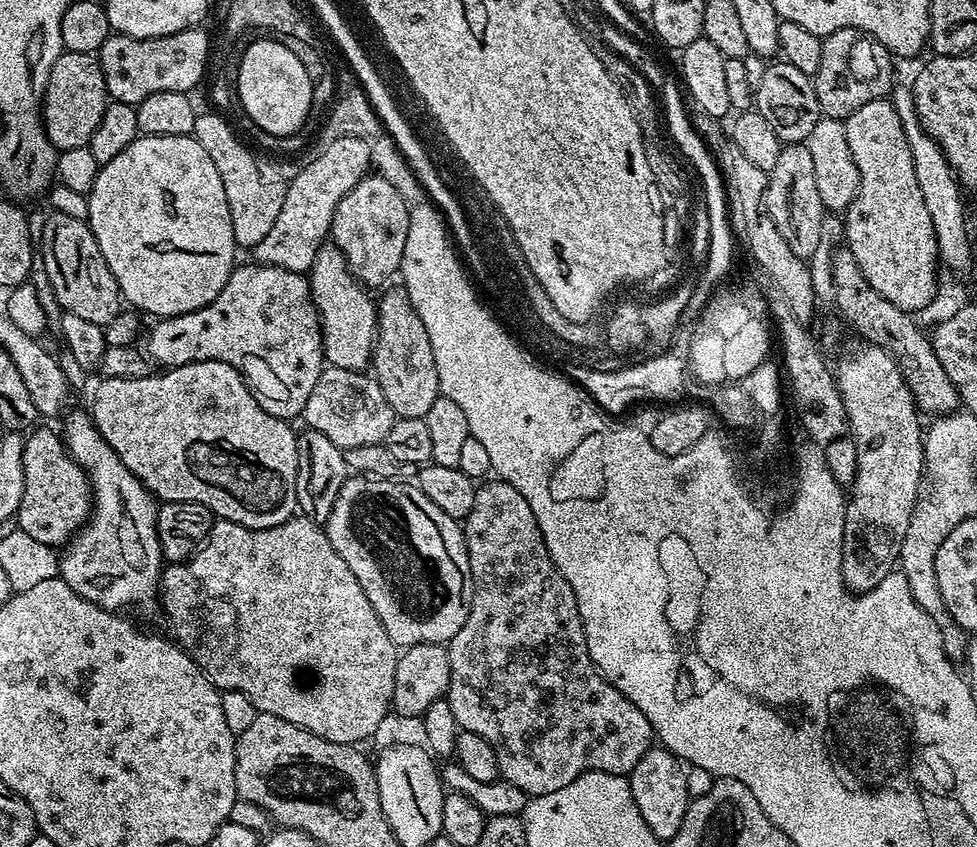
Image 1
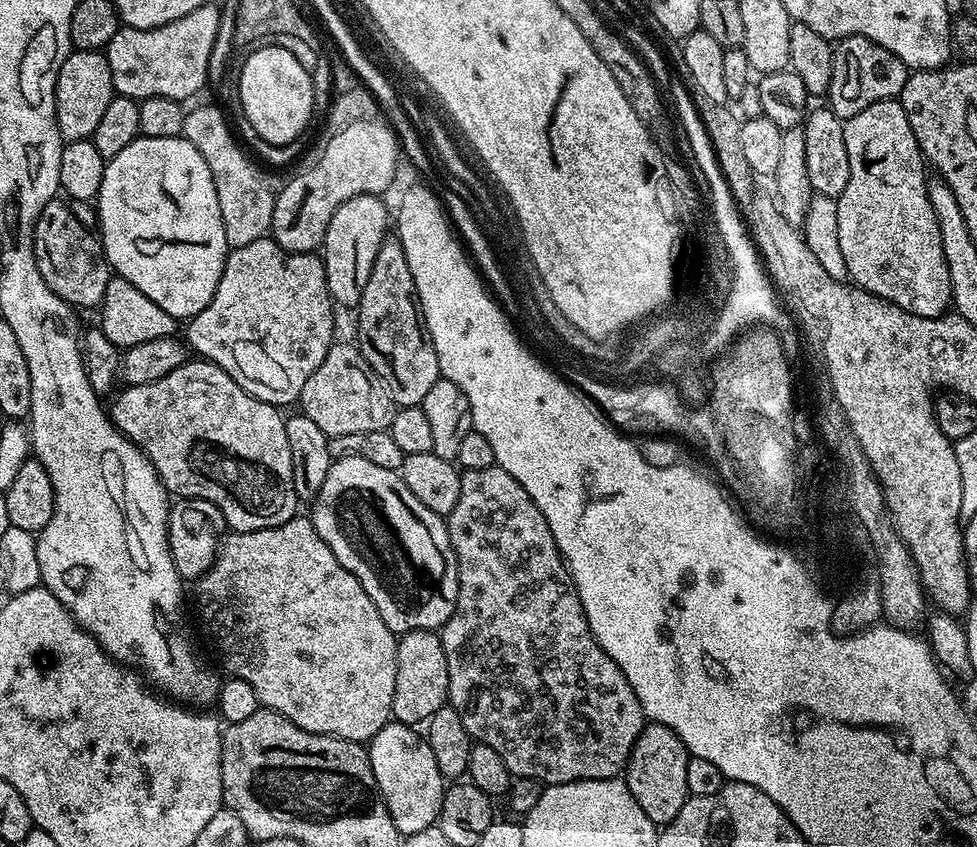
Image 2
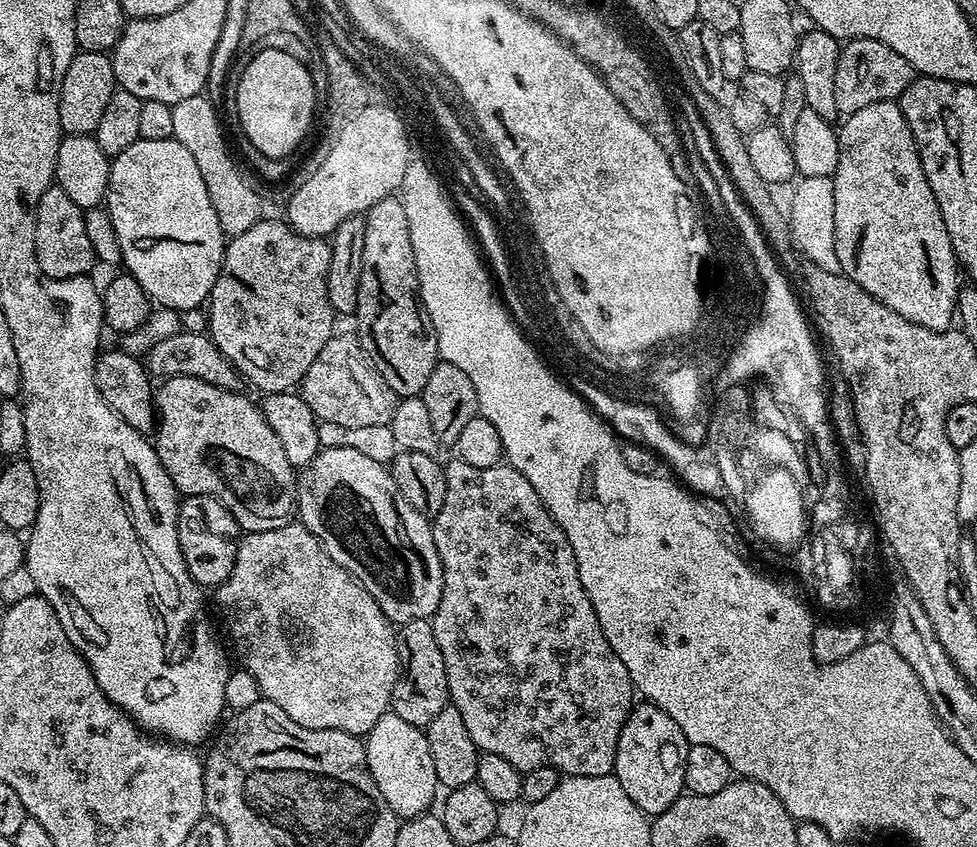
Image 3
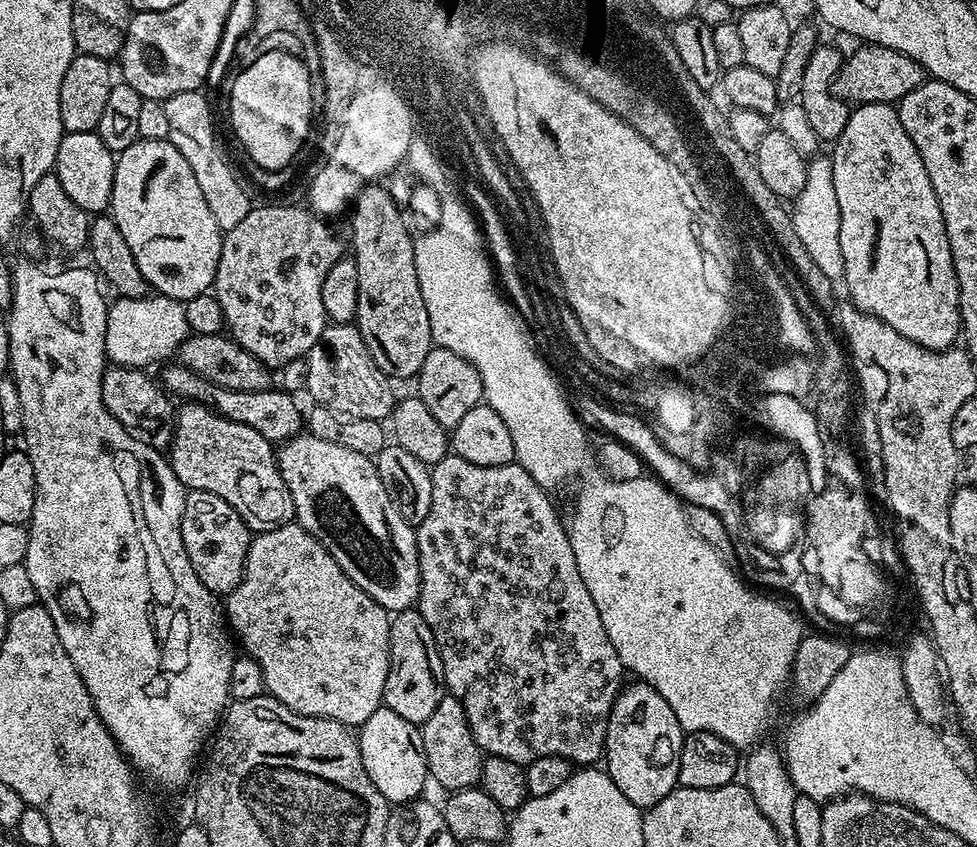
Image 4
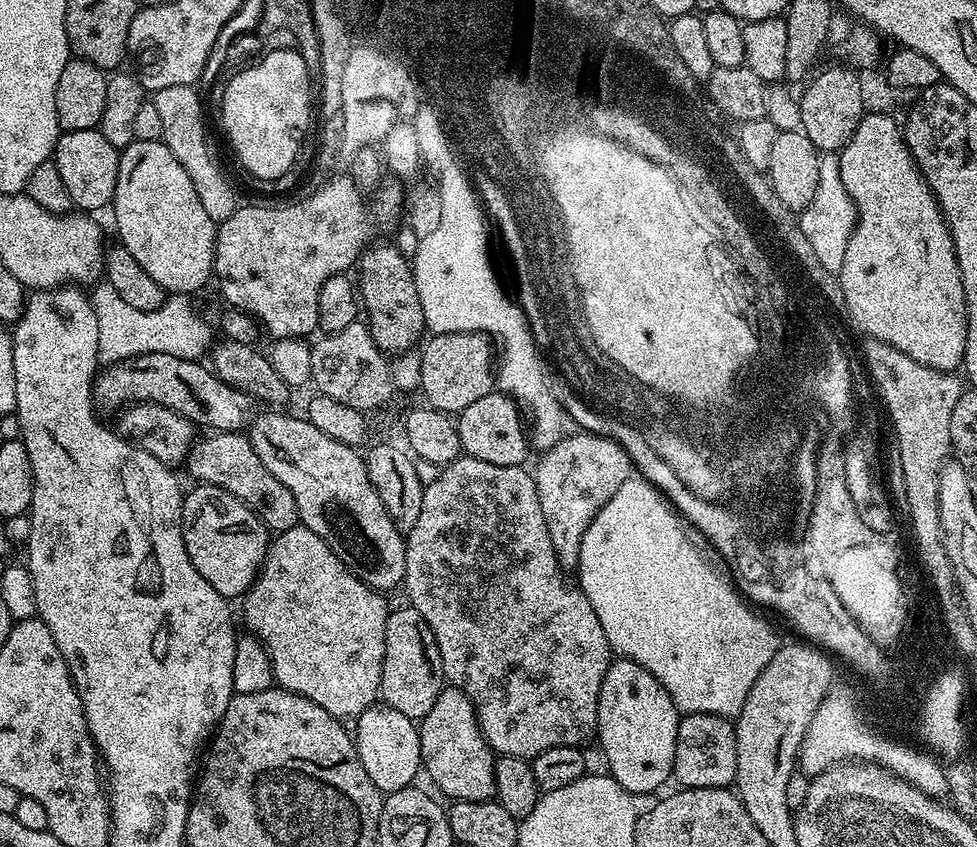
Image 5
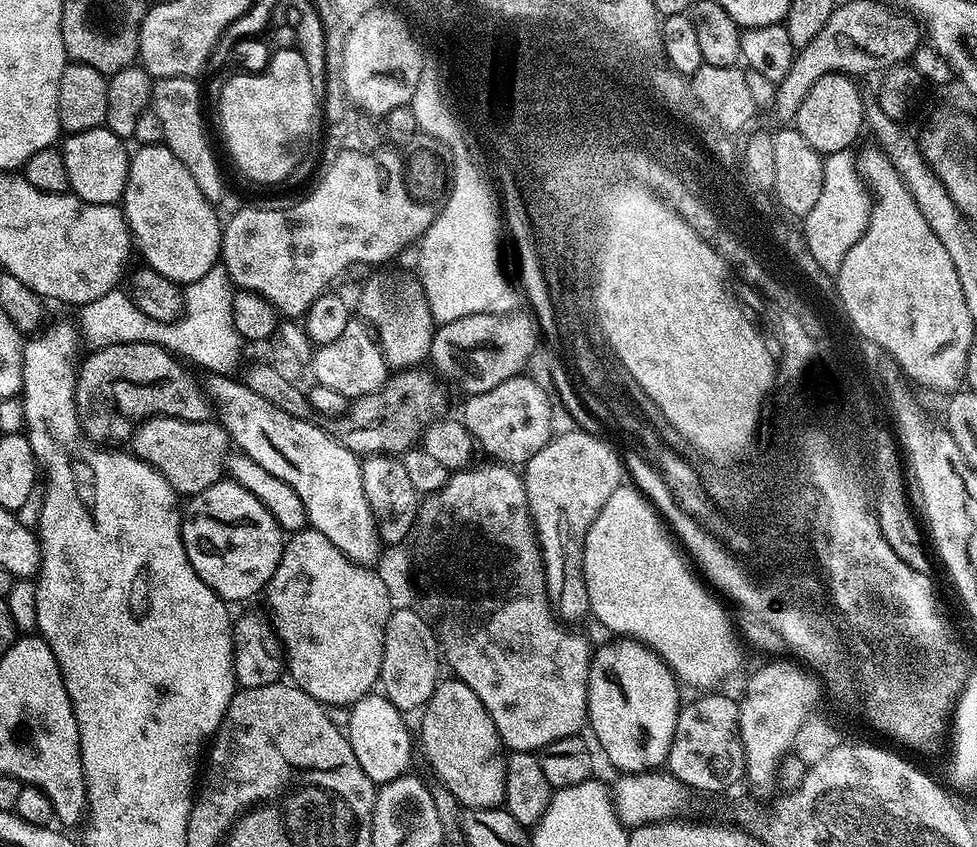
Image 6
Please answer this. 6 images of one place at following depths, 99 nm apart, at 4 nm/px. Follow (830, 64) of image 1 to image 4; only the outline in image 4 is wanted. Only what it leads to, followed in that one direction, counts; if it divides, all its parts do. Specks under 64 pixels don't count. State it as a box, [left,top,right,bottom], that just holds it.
[834,43,926,106]

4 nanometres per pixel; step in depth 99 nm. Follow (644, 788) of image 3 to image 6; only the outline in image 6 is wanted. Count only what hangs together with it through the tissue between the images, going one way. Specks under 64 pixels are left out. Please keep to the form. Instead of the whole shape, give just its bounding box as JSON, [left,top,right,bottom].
[587,638,682,774]

